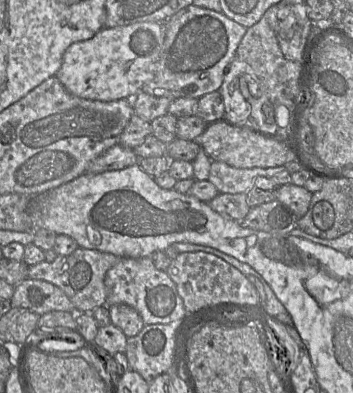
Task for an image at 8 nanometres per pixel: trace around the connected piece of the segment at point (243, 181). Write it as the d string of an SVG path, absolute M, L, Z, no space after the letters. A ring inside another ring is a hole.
M212 161L208 180L219 193L248 192L258 176L273 177L286 170L285 165L270 168L236 168L221 161Z

